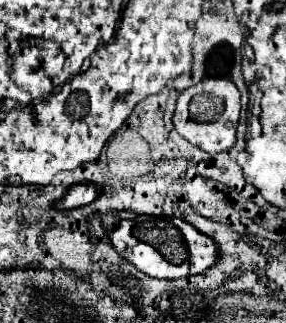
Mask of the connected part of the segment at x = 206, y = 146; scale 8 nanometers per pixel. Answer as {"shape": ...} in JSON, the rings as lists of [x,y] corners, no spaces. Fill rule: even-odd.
{"shape":[[[217,77],[217,79],[205,79],[199,85],[185,89],[179,99],[177,99],[177,109],[173,115],[173,125],[177,129],[177,133],[181,137],[185,137],[189,143],[197,145],[201,151],[205,153],[223,153],[223,151],[231,151],[237,143],[237,123],[239,123],[239,113],[241,113],[241,103],[239,103],[239,89],[235,87],[233,81],[229,81],[227,77]],[[195,93],[215,93],[215,97],[223,97],[225,103],[225,111],[217,121],[211,121],[207,125],[199,123],[199,121],[191,121],[191,113],[187,113],[187,101],[191,101],[191,97],[195,97]]]}

